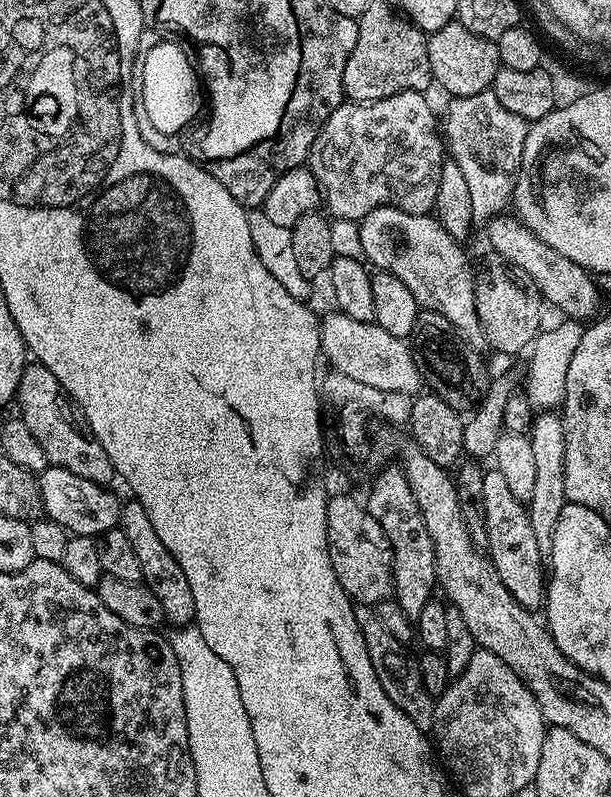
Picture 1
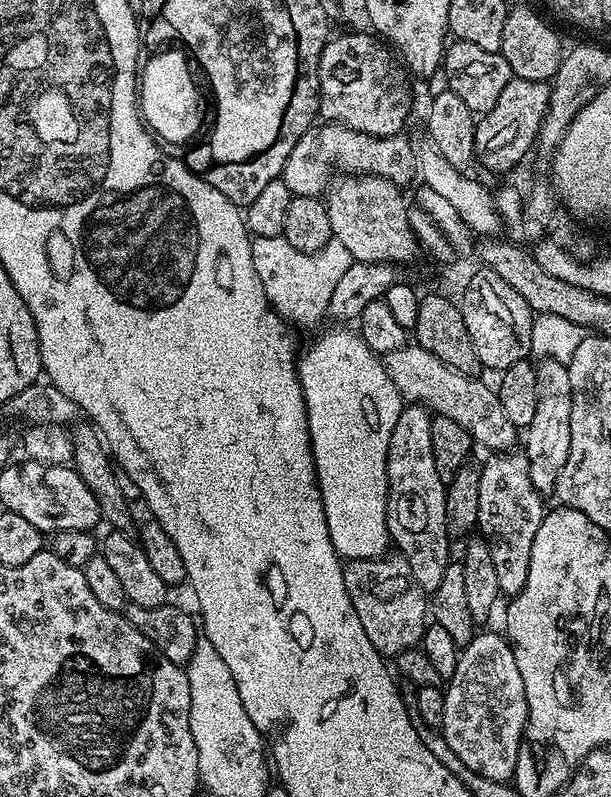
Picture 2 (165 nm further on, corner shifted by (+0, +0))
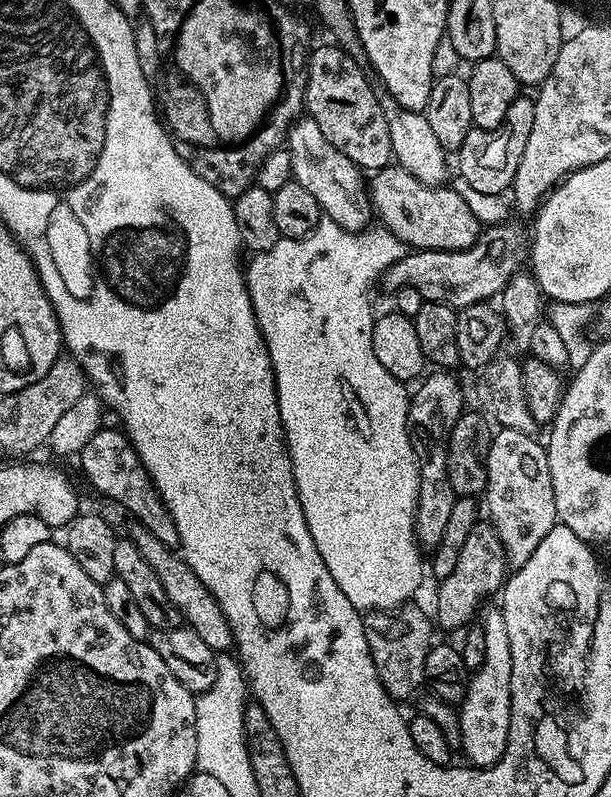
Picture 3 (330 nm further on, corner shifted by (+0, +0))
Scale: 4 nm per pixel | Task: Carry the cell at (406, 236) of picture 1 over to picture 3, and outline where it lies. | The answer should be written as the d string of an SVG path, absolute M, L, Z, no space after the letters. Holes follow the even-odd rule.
M304 114L288 129L286 151L292 159L292 180L306 186L314 198L318 198L321 213L327 219L338 222L351 232L363 232L369 227L368 219L373 219L372 201L368 198L365 173L342 150L334 150L330 142L326 142L326 134L318 130L318 122Z

